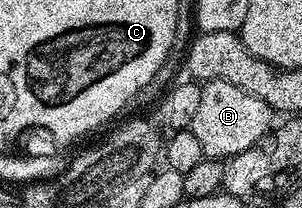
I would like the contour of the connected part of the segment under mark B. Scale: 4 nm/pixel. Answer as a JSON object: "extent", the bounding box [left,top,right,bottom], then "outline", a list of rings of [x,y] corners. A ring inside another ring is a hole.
{"extent":[191,78,275,159],"outline":[[[222,78],[204,83],[201,92],[198,112],[195,113],[191,129],[195,140],[199,140],[206,159],[234,158],[245,150],[254,149],[260,143],[257,141],[265,133],[266,135],[270,133],[274,125],[275,112],[263,100],[259,100],[259,96],[243,88],[235,88],[235,84]],[[269,125],[271,125],[270,130]]]}

